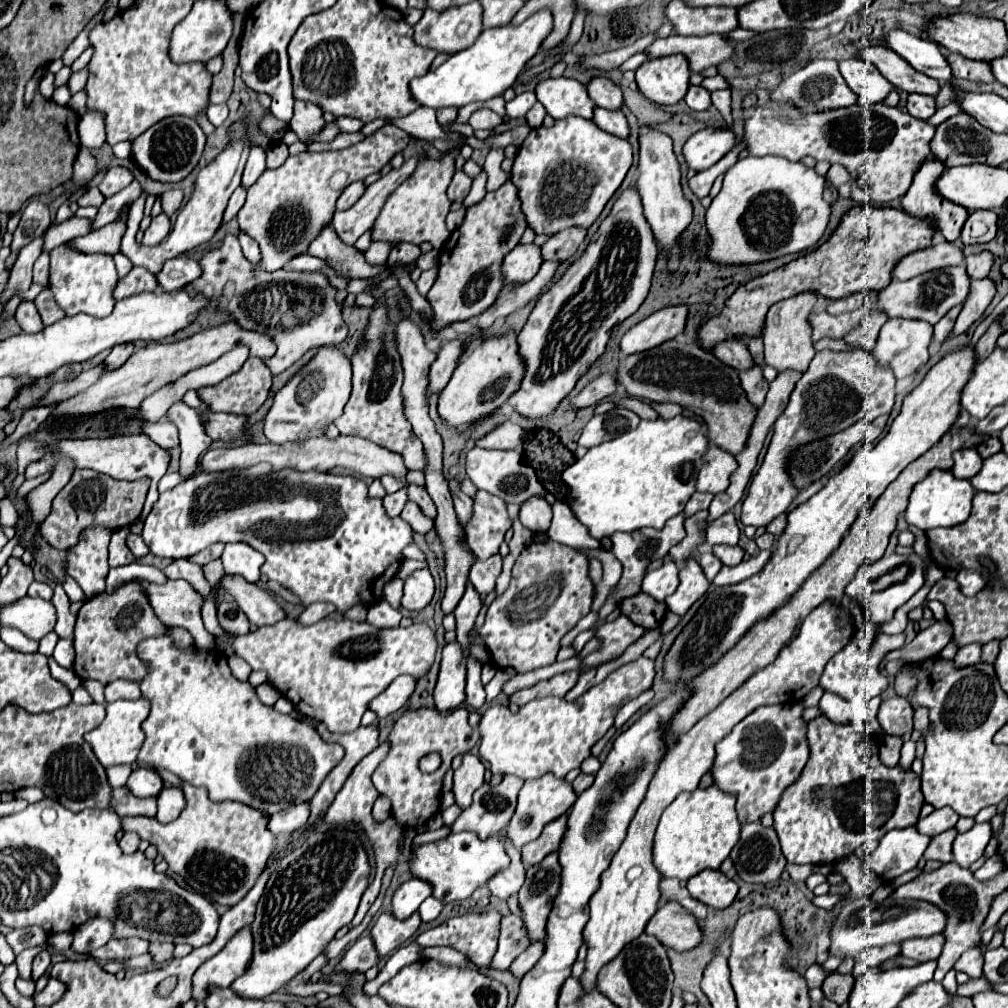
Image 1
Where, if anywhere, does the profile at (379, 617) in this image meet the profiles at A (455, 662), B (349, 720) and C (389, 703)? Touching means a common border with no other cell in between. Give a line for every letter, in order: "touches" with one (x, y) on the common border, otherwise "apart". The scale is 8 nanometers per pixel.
A: apart
B: touches (381, 628)
C: apart

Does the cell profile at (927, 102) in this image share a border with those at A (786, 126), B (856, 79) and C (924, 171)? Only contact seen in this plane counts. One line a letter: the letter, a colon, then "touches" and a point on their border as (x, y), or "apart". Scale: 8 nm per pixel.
A: touches (915, 116)
B: apart
C: apart

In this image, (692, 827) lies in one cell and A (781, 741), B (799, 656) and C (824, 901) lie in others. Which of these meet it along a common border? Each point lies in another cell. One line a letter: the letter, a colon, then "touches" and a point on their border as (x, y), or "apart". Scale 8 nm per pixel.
A: touches (735, 801)
B: touches (657, 827)
C: apart

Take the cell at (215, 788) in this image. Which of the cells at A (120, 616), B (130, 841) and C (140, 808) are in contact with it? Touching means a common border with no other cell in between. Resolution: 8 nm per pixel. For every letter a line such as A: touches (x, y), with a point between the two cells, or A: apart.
A: touches (153, 637)
B: apart
C: apart

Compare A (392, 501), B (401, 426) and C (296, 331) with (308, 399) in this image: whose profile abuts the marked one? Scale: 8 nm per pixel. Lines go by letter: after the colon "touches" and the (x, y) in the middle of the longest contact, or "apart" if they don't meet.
A: apart
B: touches (350, 392)
C: touches (328, 345)

